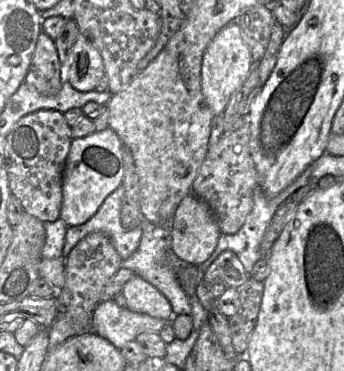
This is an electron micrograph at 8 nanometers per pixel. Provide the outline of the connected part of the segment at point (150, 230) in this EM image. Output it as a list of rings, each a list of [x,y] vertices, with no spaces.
[[[144,220],[141,227],[142,236],[139,246],[130,257],[122,261],[122,267],[132,270],[155,286],[170,302],[174,315],[191,315],[192,307],[189,298],[182,289],[175,270],[167,259],[167,255],[171,251],[171,223],[170,225],[155,225]]]

